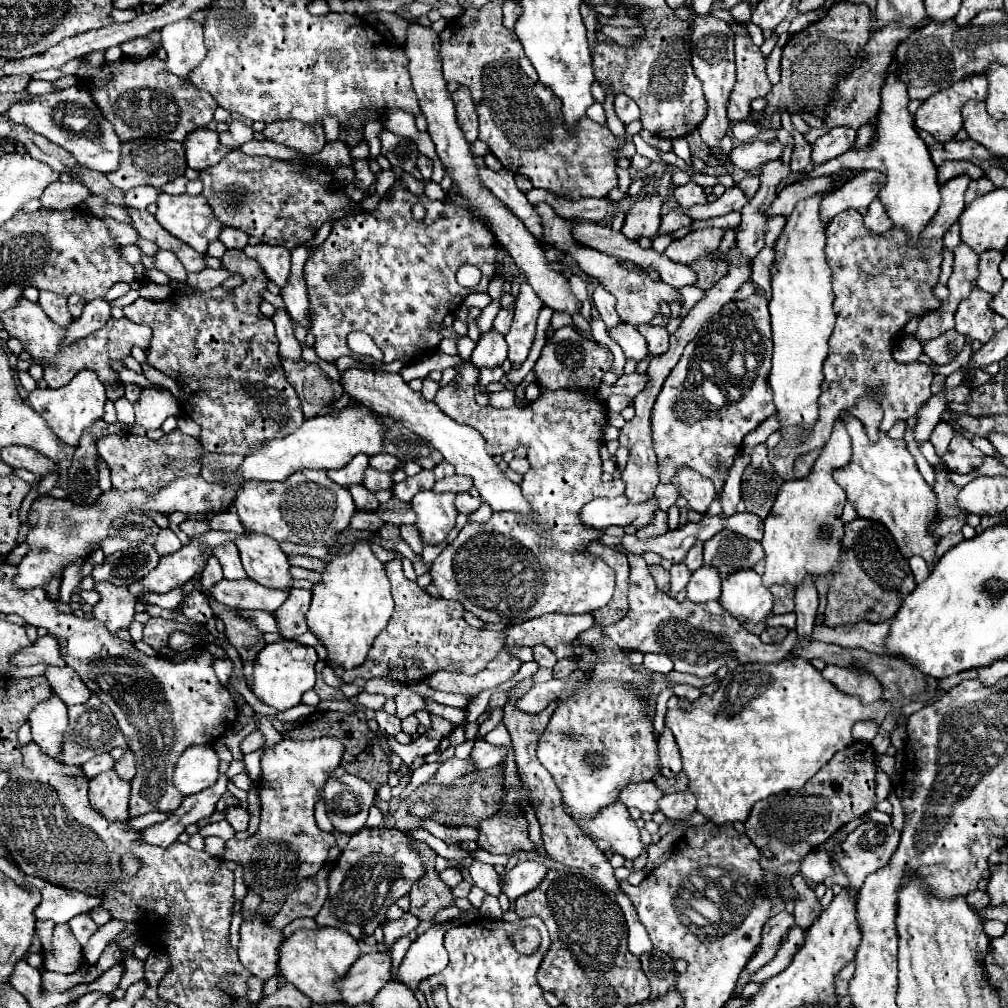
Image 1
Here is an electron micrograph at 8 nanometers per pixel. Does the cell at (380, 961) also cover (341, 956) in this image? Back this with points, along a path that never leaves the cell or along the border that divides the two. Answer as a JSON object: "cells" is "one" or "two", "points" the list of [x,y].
{"cells":"two","points":[[343,1003],[336,981],[348,974],[352,965],[356,963],[361,955]]}

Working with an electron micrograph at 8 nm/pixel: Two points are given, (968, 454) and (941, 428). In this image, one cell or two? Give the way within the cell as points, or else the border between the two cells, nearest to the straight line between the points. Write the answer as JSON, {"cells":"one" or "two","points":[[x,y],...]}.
{"cells":"two","points":[[941,458],[944,456],[944,453],[948,450],[949,444],[952,442],[953,439],[953,432],[955,431]]}

